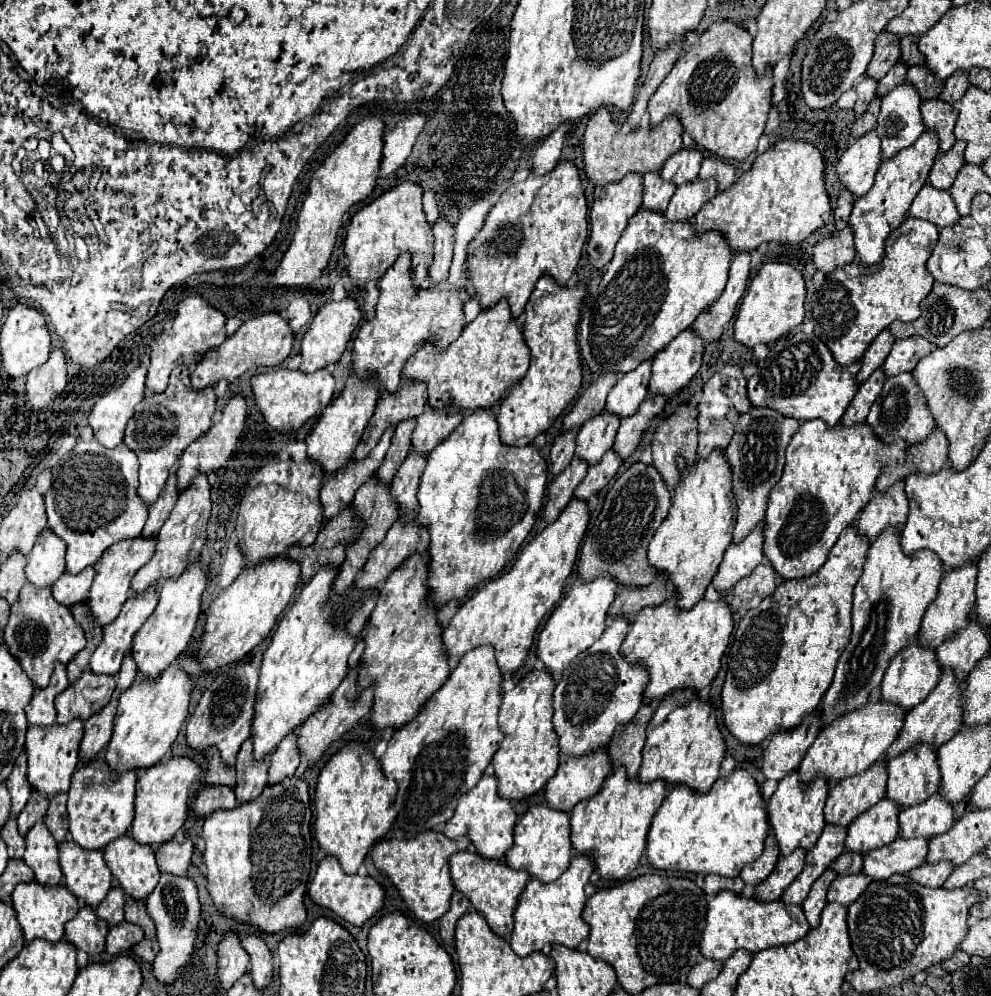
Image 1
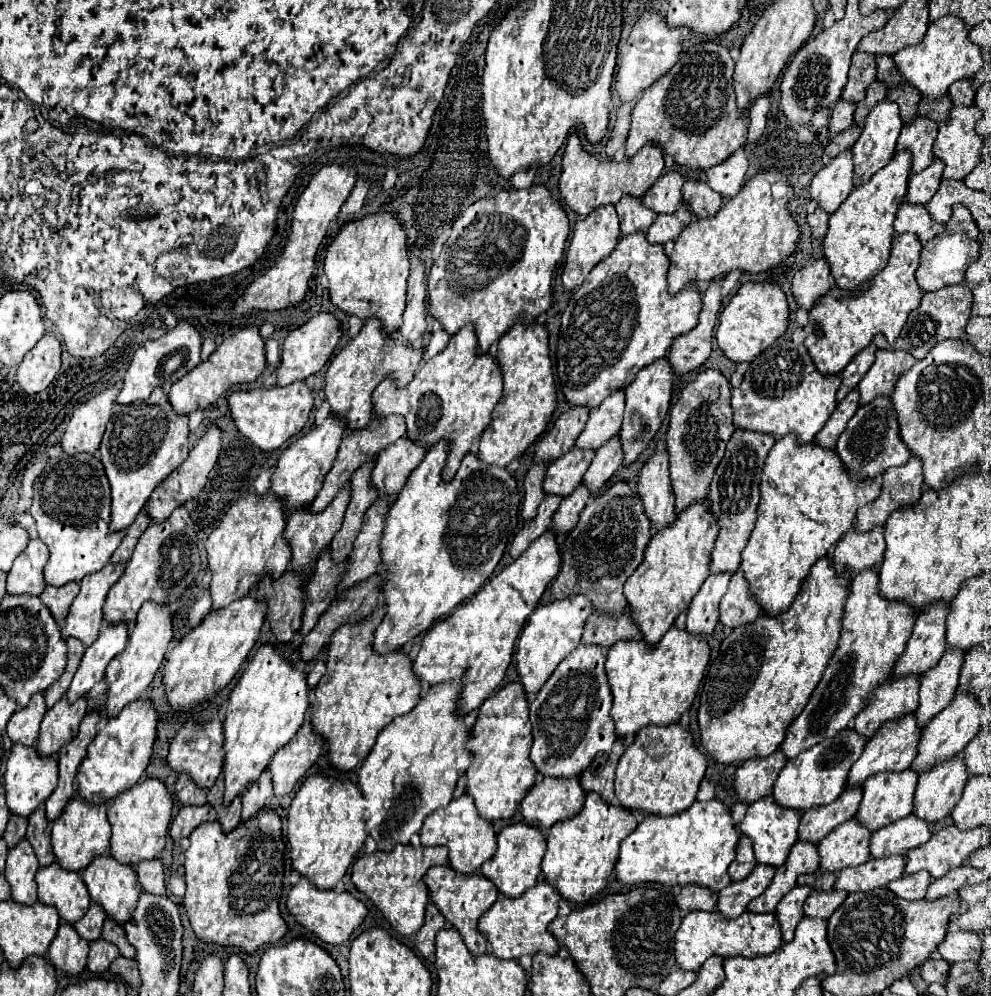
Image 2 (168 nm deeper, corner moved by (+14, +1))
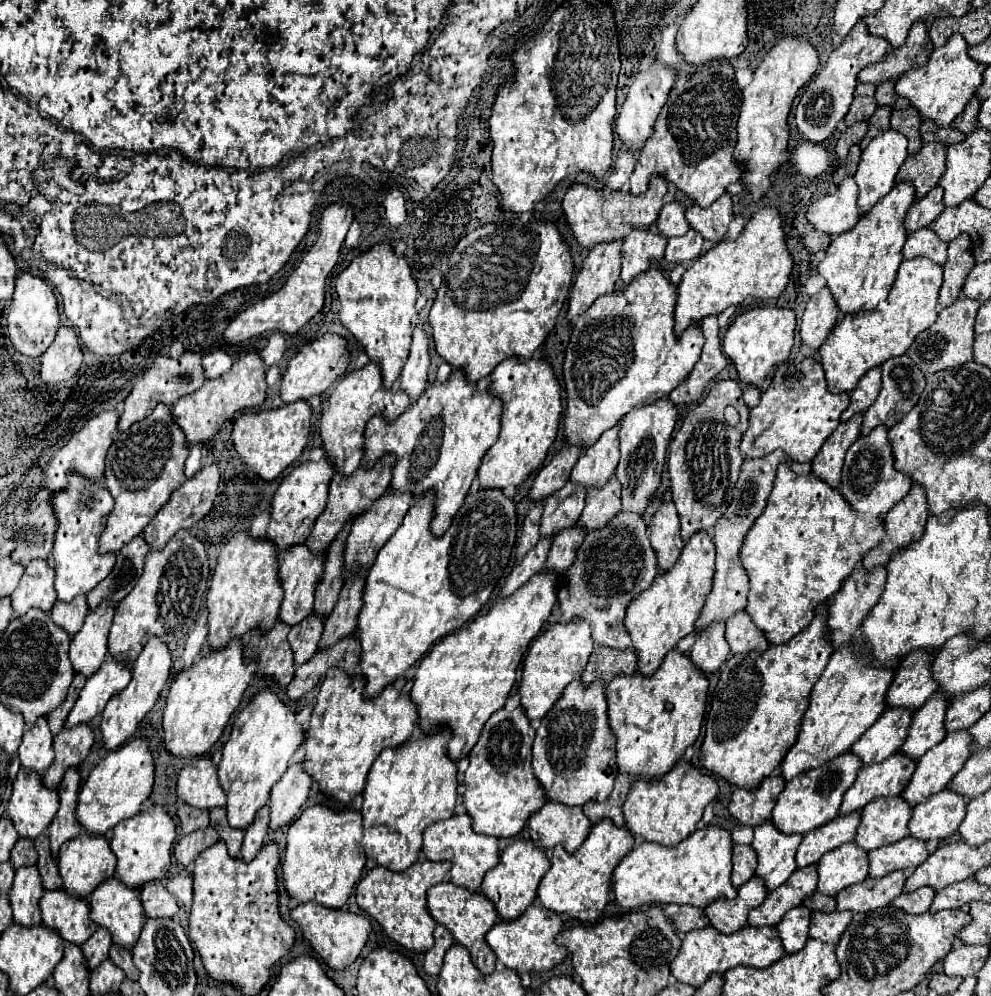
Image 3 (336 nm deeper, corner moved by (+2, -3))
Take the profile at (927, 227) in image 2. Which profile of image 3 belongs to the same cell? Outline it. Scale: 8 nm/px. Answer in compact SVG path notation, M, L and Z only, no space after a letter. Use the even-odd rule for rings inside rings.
M920 229L912 233L902 249L904 259L914 259L914 257L928 257L938 265L946 263L946 243L936 237L932 229Z

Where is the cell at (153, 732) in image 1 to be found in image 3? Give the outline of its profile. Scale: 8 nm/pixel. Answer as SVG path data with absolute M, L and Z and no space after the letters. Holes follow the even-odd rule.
M130 739L120 749L108 753L88 775L78 793L76 819L88 835L106 835L120 821L140 813L140 805L150 797L154 783L154 757L146 739Z

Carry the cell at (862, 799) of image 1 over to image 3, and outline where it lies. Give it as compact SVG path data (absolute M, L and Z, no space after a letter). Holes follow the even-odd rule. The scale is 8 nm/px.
M858 811L848 813L848 815L838 815L834 821L822 825L820 829L806 833L798 847L798 853L796 853L798 869L816 865L824 853L852 841L856 835L856 825L860 821L858 815L860 815Z

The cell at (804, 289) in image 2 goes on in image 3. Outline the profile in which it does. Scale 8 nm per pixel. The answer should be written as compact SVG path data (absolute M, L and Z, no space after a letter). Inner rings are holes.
M824 287L820 293L810 297L800 323L800 349L804 357L818 353L820 345L828 339L828 333L838 323L838 307L832 301L832 293Z

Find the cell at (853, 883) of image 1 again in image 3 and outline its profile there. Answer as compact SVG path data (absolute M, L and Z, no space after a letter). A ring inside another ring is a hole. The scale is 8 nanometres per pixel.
M834 911L834 913L814 913L810 919L810 937L820 939L832 945L838 945L840 935L850 925L850 911Z

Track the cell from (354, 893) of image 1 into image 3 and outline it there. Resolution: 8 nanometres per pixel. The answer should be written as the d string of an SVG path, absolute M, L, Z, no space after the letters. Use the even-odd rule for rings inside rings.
M304 903L290 911L290 917L300 925L304 939L316 951L316 957L324 961L330 969L346 969L366 945L370 933L370 921L362 915L354 915L344 909L328 909L320 907L318 903Z

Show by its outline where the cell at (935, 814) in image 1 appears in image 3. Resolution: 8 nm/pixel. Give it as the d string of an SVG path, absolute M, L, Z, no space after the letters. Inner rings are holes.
M904 837L898 843L874 849L868 853L868 877L880 879L892 871L902 871L906 877L928 857L926 843L914 837Z

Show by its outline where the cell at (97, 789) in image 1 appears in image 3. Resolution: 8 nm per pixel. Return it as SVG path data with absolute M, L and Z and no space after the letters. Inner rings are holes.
M82 833L80 837L68 841L60 847L58 873L62 877L62 889L70 897L86 899L102 881L114 877L114 867L116 867L116 857L114 857L106 837L90 837L90 835L86 837L86 833Z

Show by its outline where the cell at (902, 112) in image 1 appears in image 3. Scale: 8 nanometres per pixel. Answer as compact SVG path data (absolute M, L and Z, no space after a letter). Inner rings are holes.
M890 129L890 131L880 133L878 137L874 137L874 141L862 151L862 161L860 161L858 171L854 175L854 181L858 185L858 209L860 209L860 213L868 213L886 193L890 193L890 189L894 187L894 177L908 157L906 145L908 145L908 141L904 141L904 135Z

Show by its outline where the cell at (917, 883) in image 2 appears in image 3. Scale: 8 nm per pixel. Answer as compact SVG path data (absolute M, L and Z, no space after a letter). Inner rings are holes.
M920 887L914 893L902 893L900 897L896 897L892 901L892 907L902 909L904 913L912 913L912 915L920 915L924 911L930 909L930 903L934 899L934 891L930 887Z

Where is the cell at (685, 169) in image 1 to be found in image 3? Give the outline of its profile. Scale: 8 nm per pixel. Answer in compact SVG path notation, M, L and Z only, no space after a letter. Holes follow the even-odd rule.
M676 201L664 205L662 211L660 211L660 215L658 215L656 227L658 227L658 233L662 237L666 237L666 239L684 235L690 229L688 221L684 217L684 207L680 203L676 203Z

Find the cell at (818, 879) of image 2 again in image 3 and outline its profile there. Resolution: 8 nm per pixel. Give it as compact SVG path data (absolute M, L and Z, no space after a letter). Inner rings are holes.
M814 893L812 897L808 897L804 903L804 907L808 907L812 913L814 911L834 911L836 909L836 899L834 897L828 897L828 895L822 895L822 893Z

